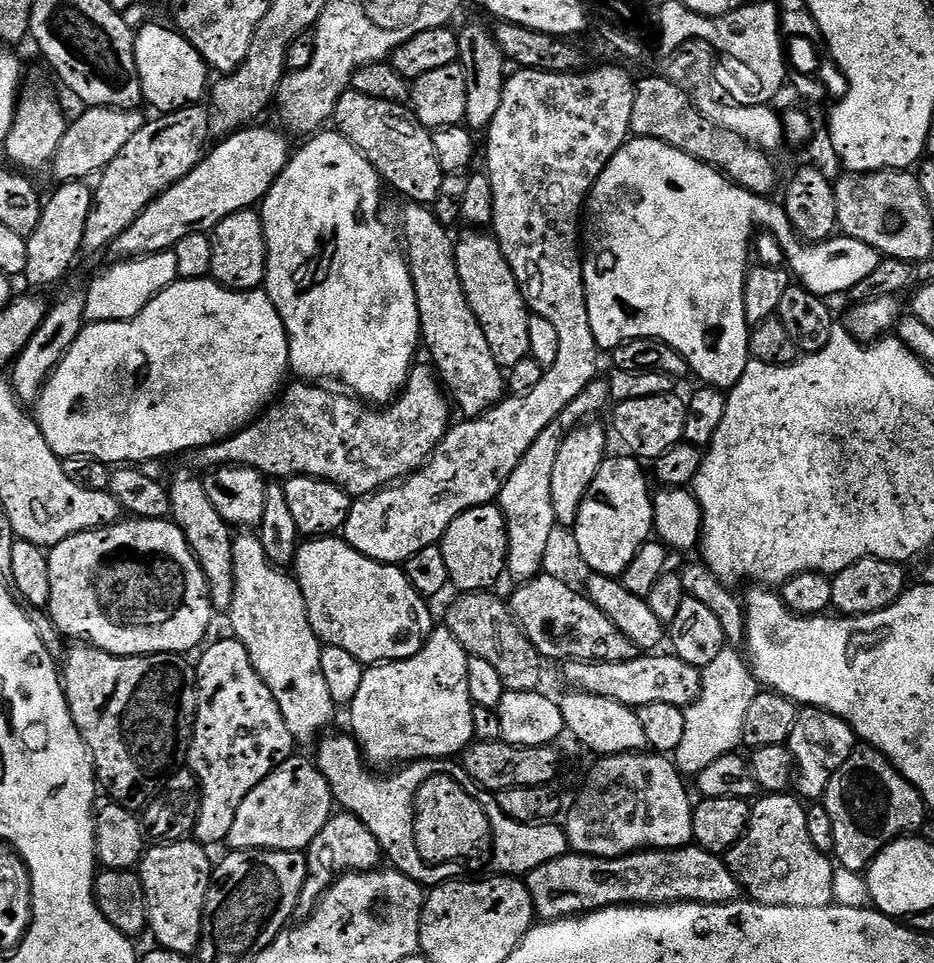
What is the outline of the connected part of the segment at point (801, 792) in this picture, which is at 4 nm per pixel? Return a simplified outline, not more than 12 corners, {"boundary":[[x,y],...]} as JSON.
{"boundary":[[804,706],[786,747],[795,795],[823,797],[857,751],[842,718]]}

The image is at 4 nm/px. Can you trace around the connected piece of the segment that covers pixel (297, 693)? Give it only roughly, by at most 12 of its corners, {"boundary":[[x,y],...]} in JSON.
{"boundary":[[232,541],[231,635],[293,741],[338,712],[300,585]]}

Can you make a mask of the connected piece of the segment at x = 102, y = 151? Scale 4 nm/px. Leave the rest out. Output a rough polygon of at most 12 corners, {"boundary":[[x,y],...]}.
{"boundary":[[85,107],[50,169],[57,181],[103,172],[142,130],[140,110]]}

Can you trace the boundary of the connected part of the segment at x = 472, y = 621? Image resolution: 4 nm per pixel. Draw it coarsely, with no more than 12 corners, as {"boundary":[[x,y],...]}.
{"boundary":[[491,591],[466,592],[446,627],[510,692],[535,692],[540,651]]}

